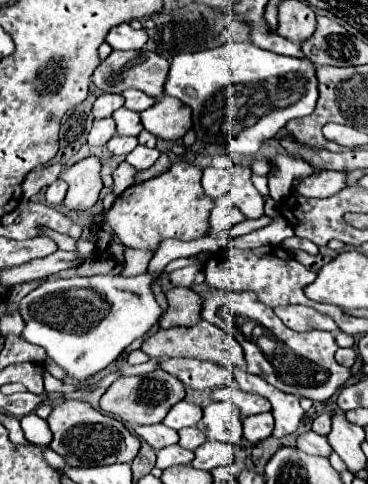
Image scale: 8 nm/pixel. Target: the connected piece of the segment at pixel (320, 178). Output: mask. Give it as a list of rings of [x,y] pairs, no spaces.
[[[327,170],[301,178],[301,182],[297,182],[297,194],[307,198],[327,198],[331,194],[337,194],[343,186],[347,186],[345,176],[341,172]]]

